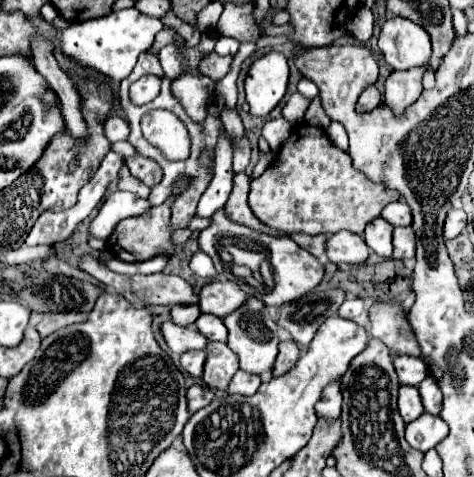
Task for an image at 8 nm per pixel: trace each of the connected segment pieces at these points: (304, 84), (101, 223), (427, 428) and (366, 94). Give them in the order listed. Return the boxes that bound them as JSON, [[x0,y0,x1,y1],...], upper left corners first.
[[298,78,318,100],[88,190,150,240],[406,412,448,452],[356,86,382,114]]

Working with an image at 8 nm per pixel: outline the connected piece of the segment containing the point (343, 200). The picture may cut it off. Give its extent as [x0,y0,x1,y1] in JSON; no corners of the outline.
[248,124,400,236]

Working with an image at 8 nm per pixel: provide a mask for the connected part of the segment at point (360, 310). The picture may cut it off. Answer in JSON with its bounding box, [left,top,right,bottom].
[340,296,368,326]

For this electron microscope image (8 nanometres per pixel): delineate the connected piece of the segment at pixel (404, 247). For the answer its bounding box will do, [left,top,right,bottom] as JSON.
[394,228,416,258]

